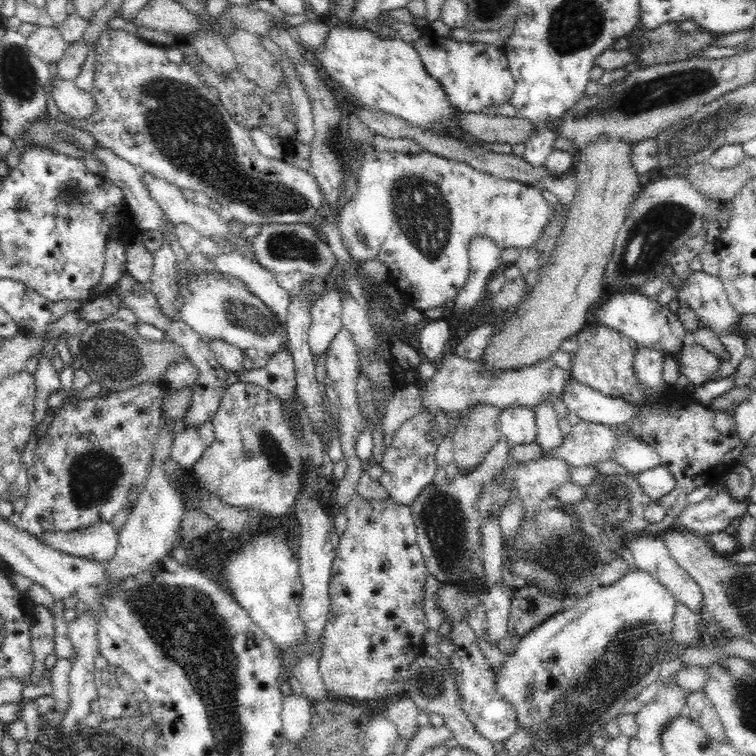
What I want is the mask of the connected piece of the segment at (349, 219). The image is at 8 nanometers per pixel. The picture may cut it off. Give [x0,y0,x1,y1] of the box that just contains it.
[336,141,554,310]

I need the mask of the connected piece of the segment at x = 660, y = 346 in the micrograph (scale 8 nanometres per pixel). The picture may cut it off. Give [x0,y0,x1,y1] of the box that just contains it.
[589,292,688,356]

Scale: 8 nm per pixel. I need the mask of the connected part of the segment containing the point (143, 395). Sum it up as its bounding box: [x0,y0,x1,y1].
[8,382,166,537]

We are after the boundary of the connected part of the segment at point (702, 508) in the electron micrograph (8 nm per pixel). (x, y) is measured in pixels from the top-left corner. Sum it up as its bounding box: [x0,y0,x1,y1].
[675,483,749,537]

